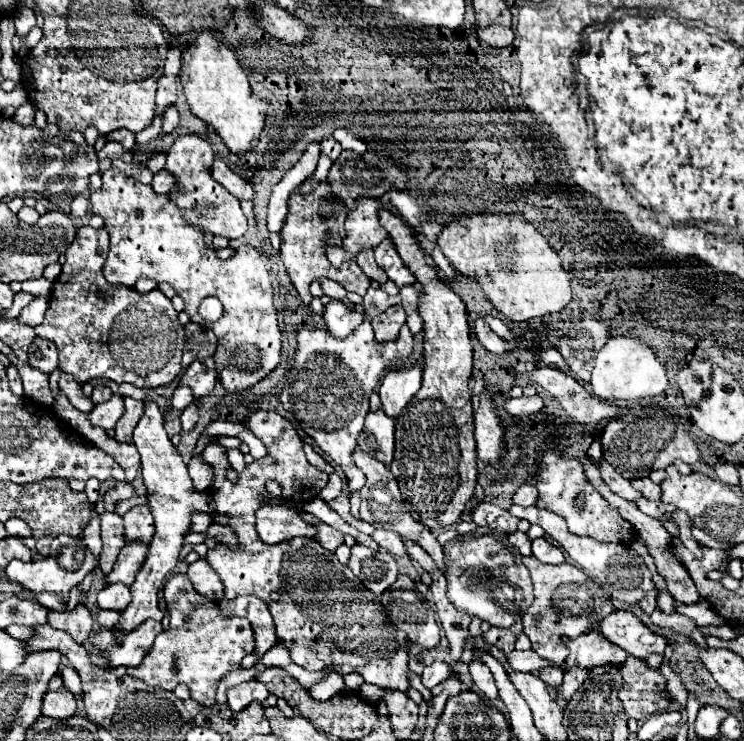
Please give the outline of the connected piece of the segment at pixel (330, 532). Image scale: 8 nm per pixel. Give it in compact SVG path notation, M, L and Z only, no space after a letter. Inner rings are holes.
M302 513L302 517L304 517L304 521L306 523L310 523L310 525L314 525L316 527L316 541L320 541L320 545L324 545L324 549L328 549L328 551L336 551L342 543L344 543L344 535L338 531L338 529L334 529L334 527L330 527L330 525L326 525L326 523L322 523L320 519L316 519L314 515L310 515L310 513Z

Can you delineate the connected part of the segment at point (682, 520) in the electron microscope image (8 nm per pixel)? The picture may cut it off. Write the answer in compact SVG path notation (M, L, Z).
M676 509L676 513L664 515L664 517L666 517L666 519L672 519L672 521L676 523L676 527L678 527L678 539L684 543L684 547L688 547L688 549L698 549L698 541L692 537L692 527L694 527L694 523L692 523L692 519L690 519L684 511Z

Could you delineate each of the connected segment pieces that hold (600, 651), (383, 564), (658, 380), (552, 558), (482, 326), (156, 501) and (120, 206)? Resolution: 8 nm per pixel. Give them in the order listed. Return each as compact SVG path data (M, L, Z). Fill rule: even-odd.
M588 631L574 639L566 639L569 655L566 663L570 667L598 667L598 665L620 665L624 663L628 653L616 647L614 643L608 643L600 631Z
M364 545L352 547L348 567L374 595L382 595L386 589L390 589L398 575L396 561L388 551L372 551Z
M622 335L610 337L608 343L602 347L602 351L596 355L596 367L590 379L592 391L608 403L656 397L666 389L666 385L668 385L668 375L664 365L658 361L656 353L646 343Z
M544 537L532 541L532 555L534 555L540 563L548 563L548 565L560 565L560 563L564 563L564 553L562 553L562 549L558 549L556 545L552 545L552 543L546 541Z
M478 319L476 321L476 337L478 341L490 351L490 353L496 353L496 355L504 355L506 353L506 347L504 347L504 341L486 325L484 319Z
M146 401L144 403L144 415L140 423L134 429L134 445L140 453L142 459L142 475L144 475L144 485L146 485L146 495L148 495L148 505L156 523L156 535L148 547L148 555L144 561L144 567L140 569L140 575L136 575L136 581L132 583L130 591L134 591L132 603L122 611L118 627L124 631L130 631L144 623L146 619L156 619L162 621L164 613L160 611L156 603L156 595L162 587L164 577L168 577L176 563L178 555L184 547L184 537L192 531L192 515L194 513L206 513L206 515L216 515L216 509L212 507L212 497L208 493L198 493L192 485L192 479L188 475L188 467L182 461L180 453L168 439L164 425L162 425L162 413L156 403Z
M116 167L102 173L102 181L102 189L90 193L90 205L94 215L104 217L110 233L110 251L104 263L106 281L126 287L134 287L140 277L170 283L186 301L190 319L208 325L218 337L214 361L226 391L244 391L270 375L280 363L282 333L272 305L270 277L258 251L240 245L230 259L218 259L214 247L206 245L204 233L192 227L166 195L156 195L152 185L144 185ZM210 295L218 297L224 307L218 321L202 321L198 315L202 297Z

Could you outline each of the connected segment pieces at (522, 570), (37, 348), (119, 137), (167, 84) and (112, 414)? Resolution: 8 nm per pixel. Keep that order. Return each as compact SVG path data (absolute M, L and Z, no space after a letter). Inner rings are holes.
M484 527L456 537L444 545L444 559L448 599L456 609L476 615L494 627L510 627L520 621L532 605L530 571L522 563L522 555L506 541L502 531L490 531Z
M36 337L28 349L28 363L42 373L52 373L58 367L58 349L54 343Z
M120 129L120 131L114 131L114 133L108 133L106 135L108 141L118 141L126 151L132 151L136 147L136 141L134 141L134 135L128 131L128 129Z
M164 75L158 81L158 93L156 93L156 105L158 109L170 107L176 103L176 77L174 75Z
M114 393L112 399L108 399L106 403L100 403L94 407L92 413L88 413L92 425L96 427L102 427L106 431L114 429L114 425L118 423L120 415L124 415L124 397Z

